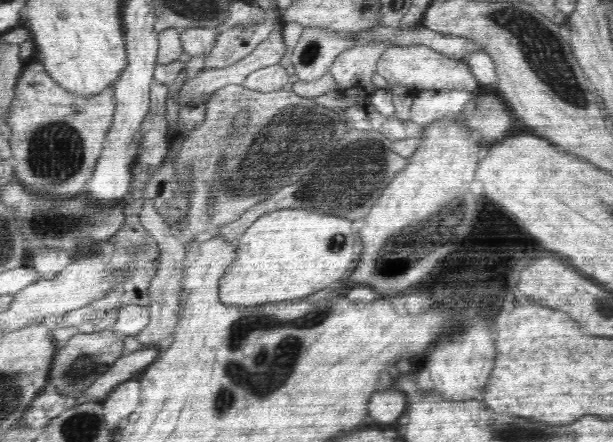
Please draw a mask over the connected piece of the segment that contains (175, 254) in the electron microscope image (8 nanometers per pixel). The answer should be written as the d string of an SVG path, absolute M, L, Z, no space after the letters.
M144 199L144 204L141 206L139 217L140 224L150 233L150 236L157 242L159 246L160 256L158 268L150 281L148 289L151 310L149 314L149 323L142 329L136 338L143 346L159 346L163 347L170 338L173 328L166 326L170 322L176 320L176 312L178 312L178 294L182 292L182 262L184 262L184 252L186 246L180 242L180 238L170 230L170 226L162 219L160 213L154 207L154 201Z

